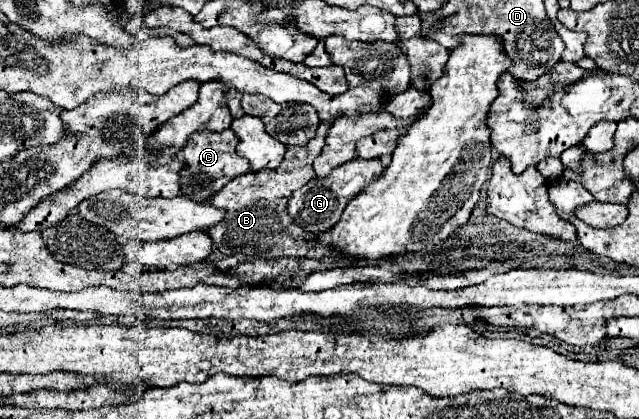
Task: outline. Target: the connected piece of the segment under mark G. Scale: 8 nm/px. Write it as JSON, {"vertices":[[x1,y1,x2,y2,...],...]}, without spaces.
{"vertices":[[354,158,350,162,344,162,338,168,334,168,326,178,314,178,306,186,296,190,296,194,292,194,292,200,288,200,288,214,306,232,320,234,320,232,328,230,330,226,334,226,340,220,340,214,348,206,348,202,356,194,360,194,368,184,372,184,376,178,380,178,382,172,384,172,384,168,378,160]]}

